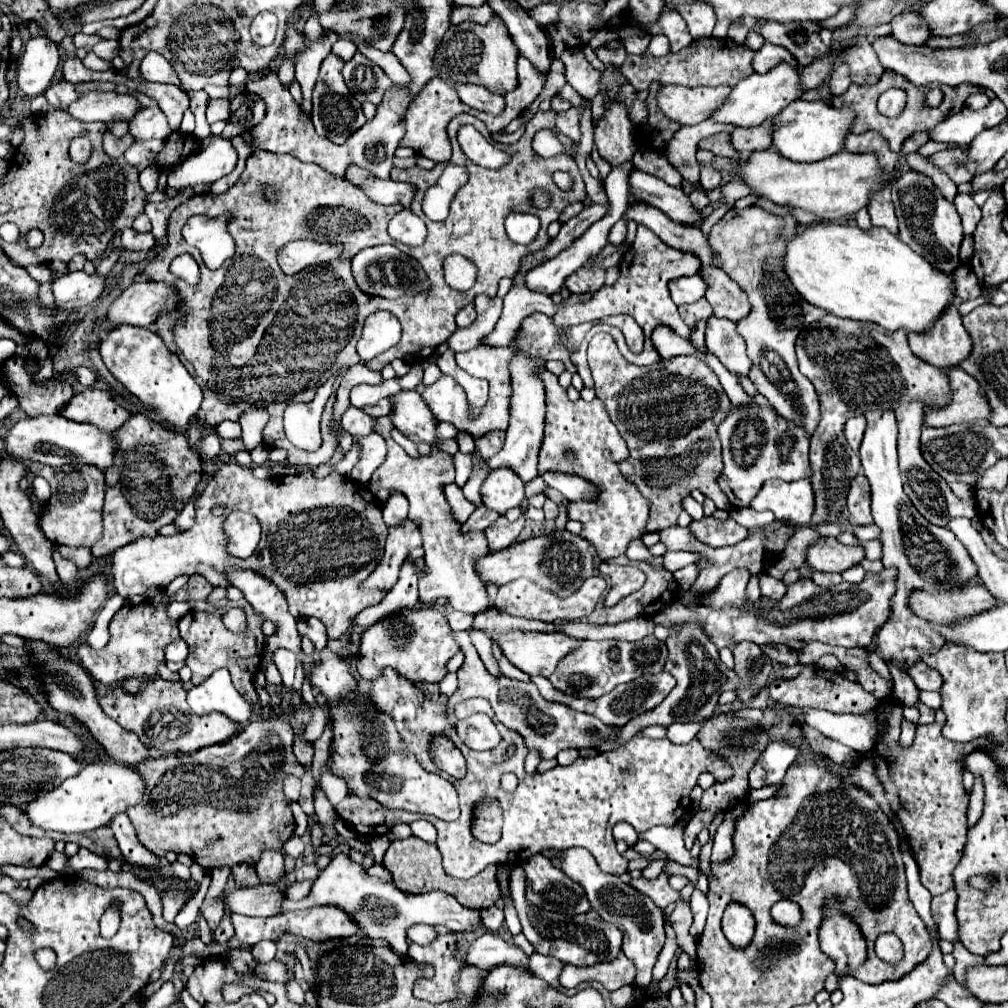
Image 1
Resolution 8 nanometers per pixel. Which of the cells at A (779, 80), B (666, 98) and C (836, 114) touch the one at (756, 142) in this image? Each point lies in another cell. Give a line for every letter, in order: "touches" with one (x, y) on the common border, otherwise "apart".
A: touches (755, 125)
B: apart
C: touches (772, 133)

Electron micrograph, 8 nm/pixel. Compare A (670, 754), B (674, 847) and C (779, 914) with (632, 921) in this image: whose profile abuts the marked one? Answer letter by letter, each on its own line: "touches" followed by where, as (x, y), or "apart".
A: touches (588, 852)
B: apart
C: apart

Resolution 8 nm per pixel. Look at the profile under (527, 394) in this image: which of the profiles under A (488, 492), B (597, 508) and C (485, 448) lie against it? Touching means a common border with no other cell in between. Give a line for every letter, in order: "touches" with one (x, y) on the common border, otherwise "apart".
A: touches (512, 472)
B: touches (544, 415)
C: touches (500, 449)

